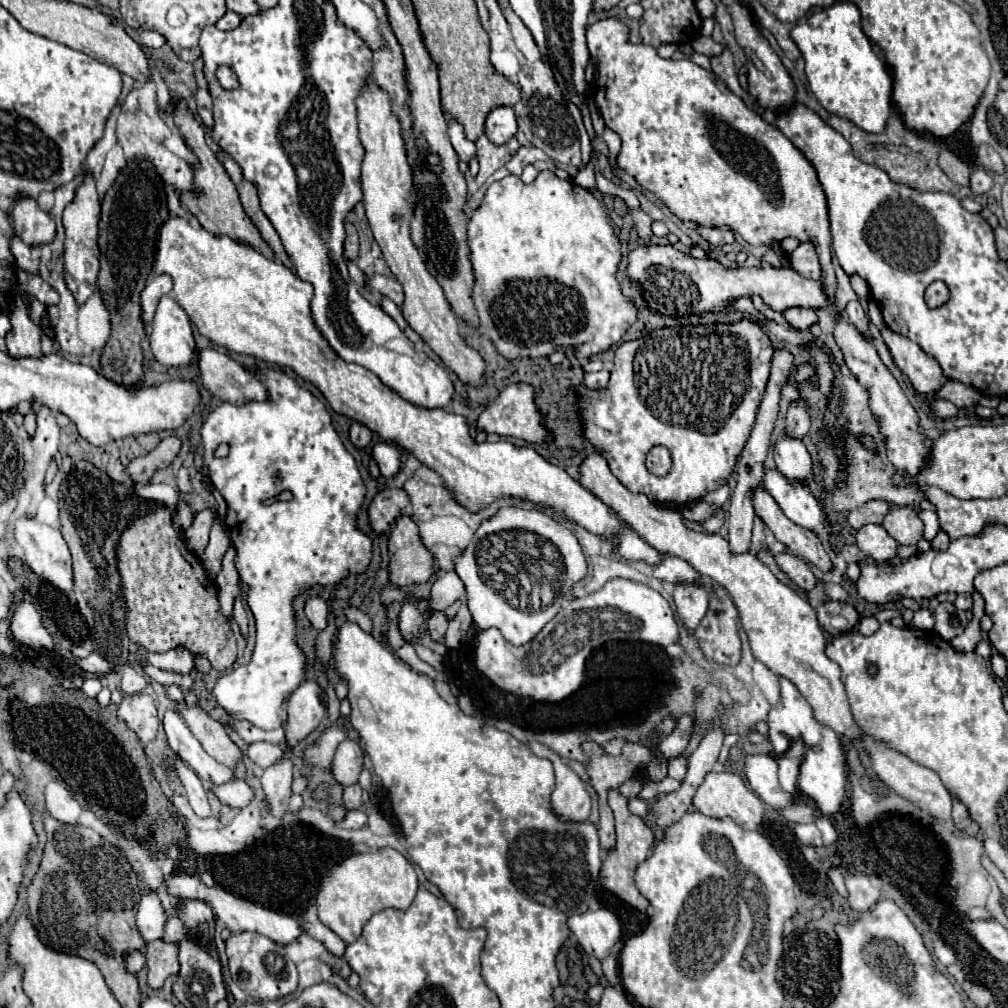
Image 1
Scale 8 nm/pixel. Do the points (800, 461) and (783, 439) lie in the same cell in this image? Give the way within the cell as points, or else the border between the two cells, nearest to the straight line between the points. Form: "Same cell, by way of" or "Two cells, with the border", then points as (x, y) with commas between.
Same cell, by way of (800, 457)

